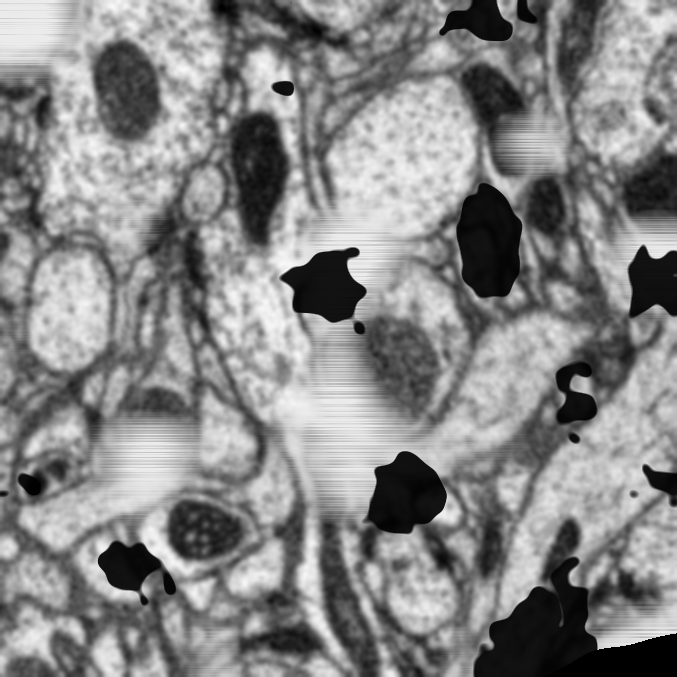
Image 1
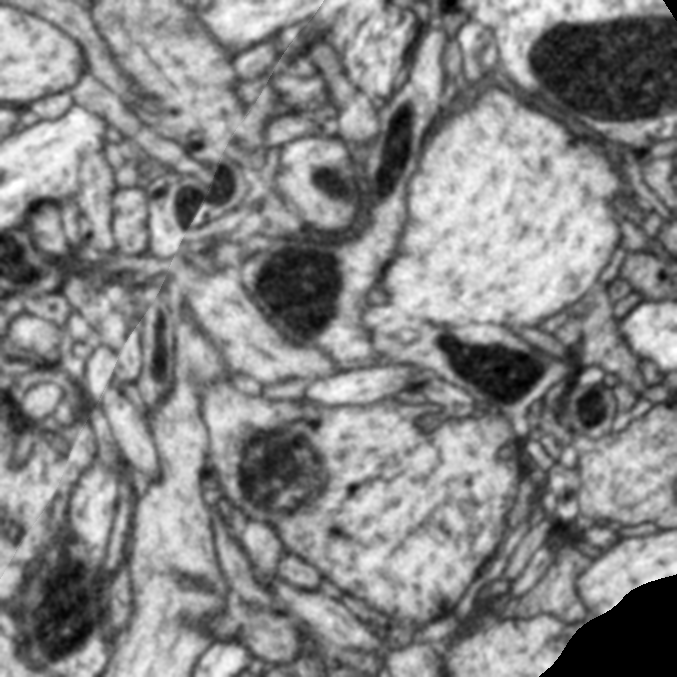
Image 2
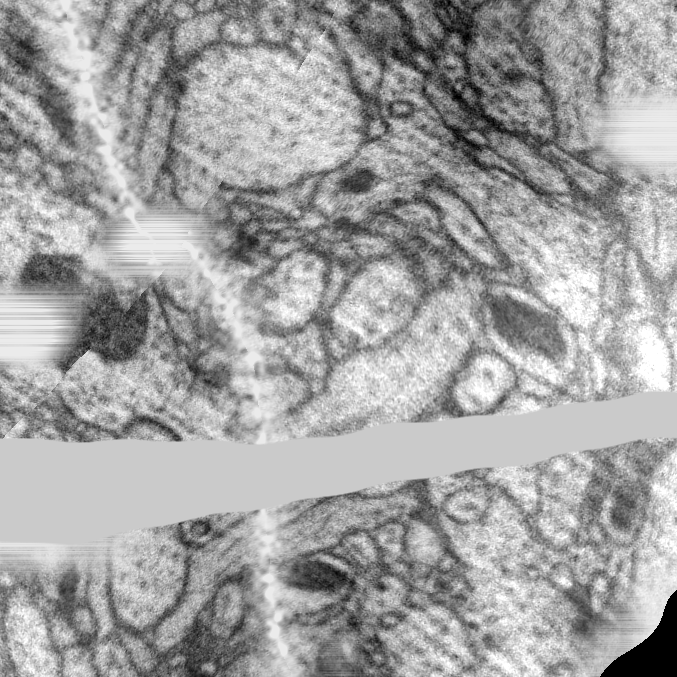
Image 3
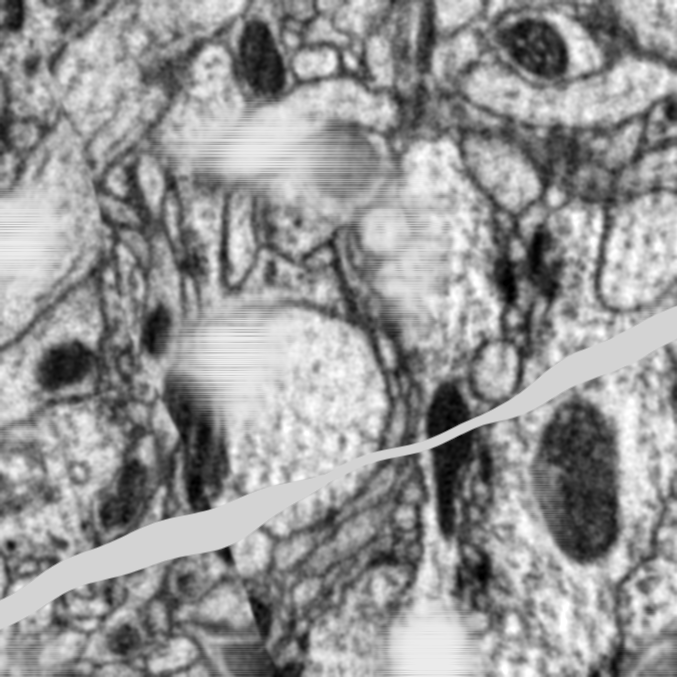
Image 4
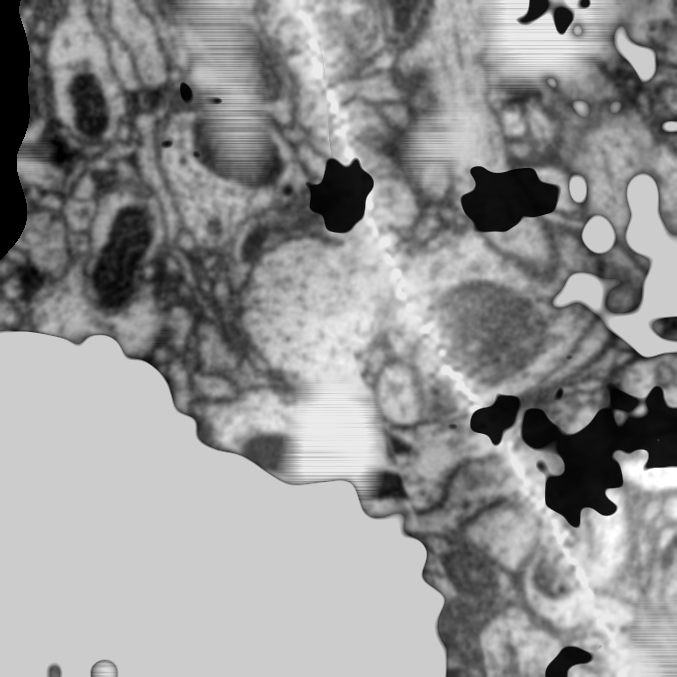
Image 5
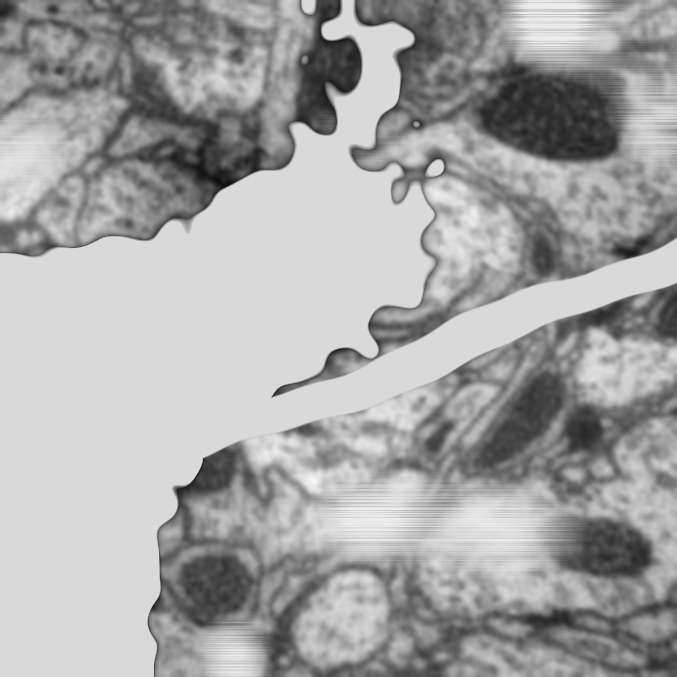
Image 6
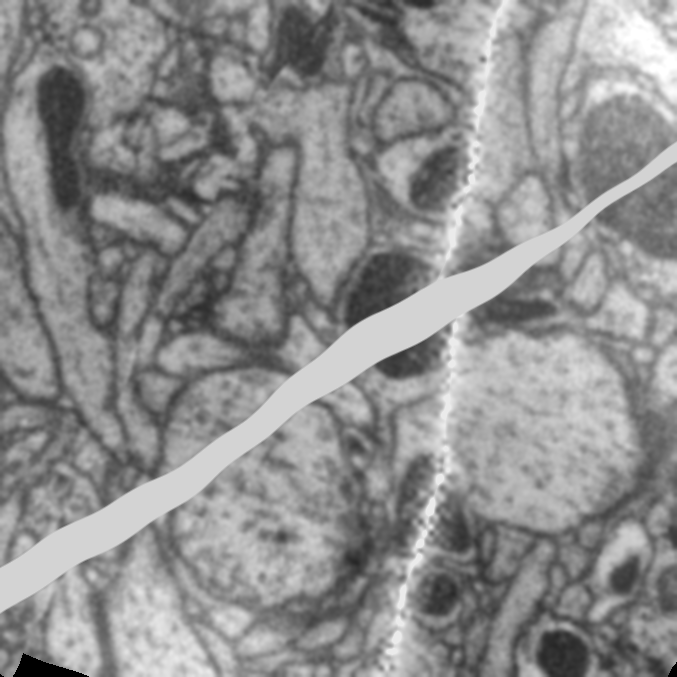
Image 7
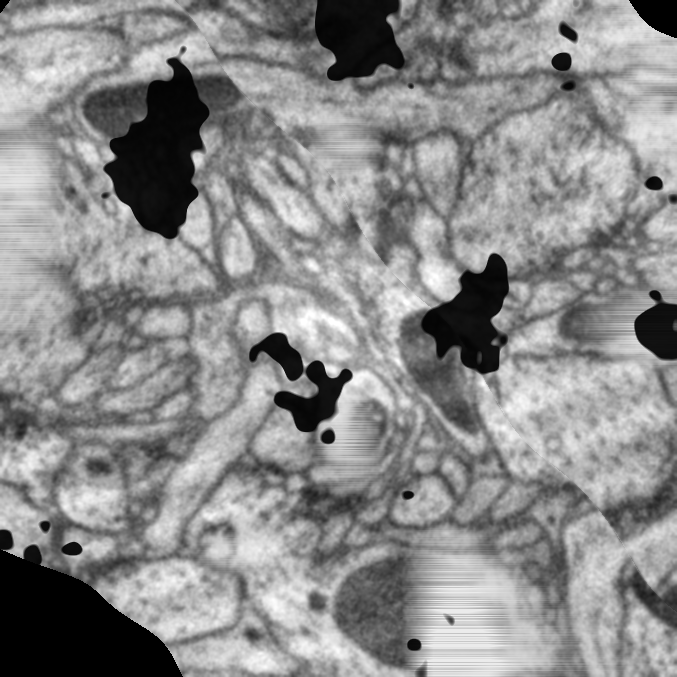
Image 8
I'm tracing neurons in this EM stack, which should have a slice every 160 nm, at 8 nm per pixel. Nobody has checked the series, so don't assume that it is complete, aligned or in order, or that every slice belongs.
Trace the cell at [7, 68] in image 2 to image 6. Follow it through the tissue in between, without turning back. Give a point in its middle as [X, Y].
[347, 619]

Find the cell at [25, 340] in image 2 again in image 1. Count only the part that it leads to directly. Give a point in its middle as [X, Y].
[259, 575]

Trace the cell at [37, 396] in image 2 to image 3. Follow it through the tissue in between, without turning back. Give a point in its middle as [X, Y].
[518, 473]

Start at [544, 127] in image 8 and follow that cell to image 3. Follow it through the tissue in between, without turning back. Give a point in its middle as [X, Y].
[522, 106]

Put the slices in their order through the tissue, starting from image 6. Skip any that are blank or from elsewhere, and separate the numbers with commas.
6, 5, 1, 4, 3, 8, 7, 2

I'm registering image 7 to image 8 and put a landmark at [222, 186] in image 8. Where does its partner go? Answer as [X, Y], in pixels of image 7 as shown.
[146, 187]

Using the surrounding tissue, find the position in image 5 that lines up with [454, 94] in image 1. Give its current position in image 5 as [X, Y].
[263, 255]

